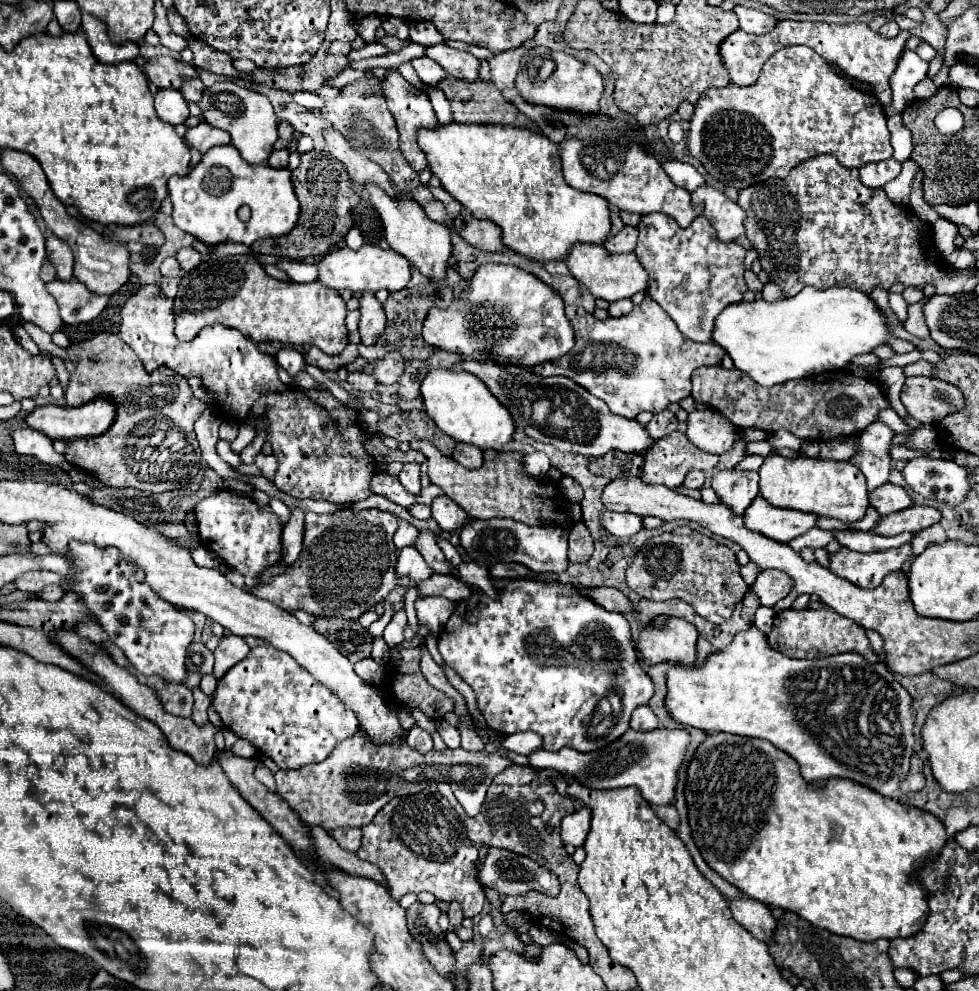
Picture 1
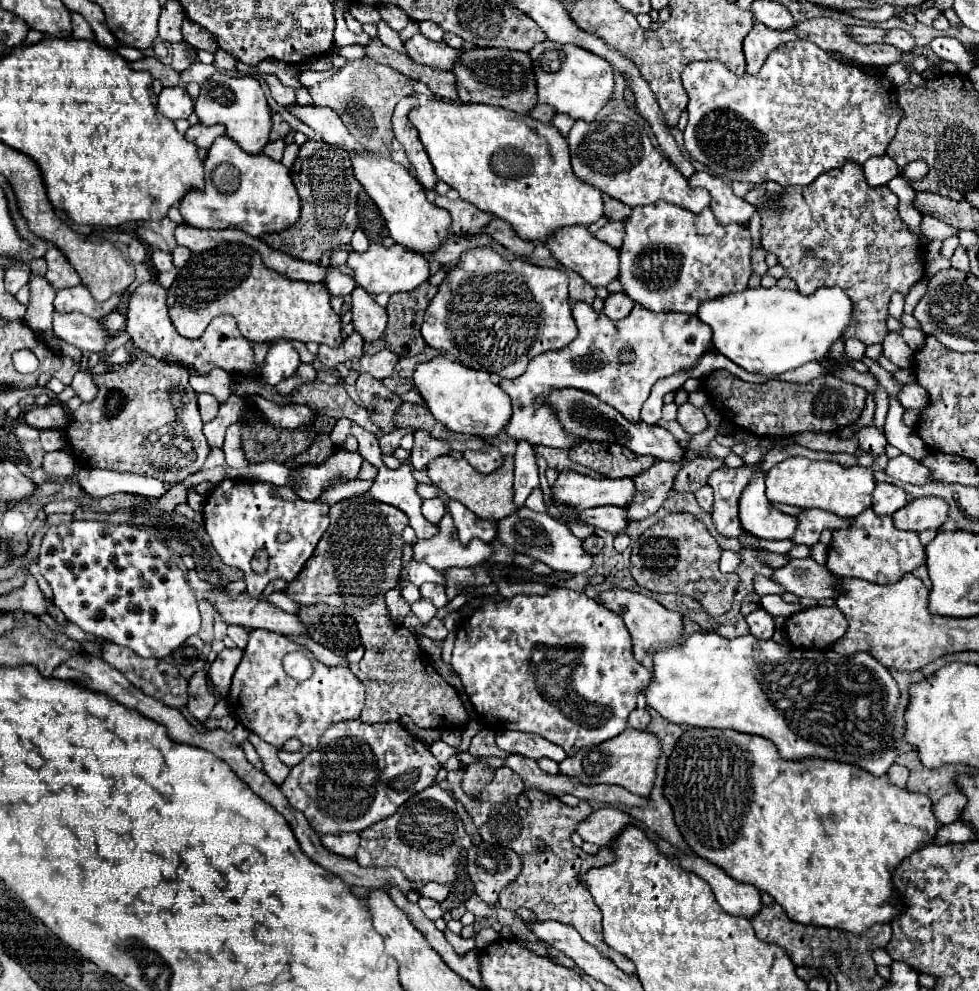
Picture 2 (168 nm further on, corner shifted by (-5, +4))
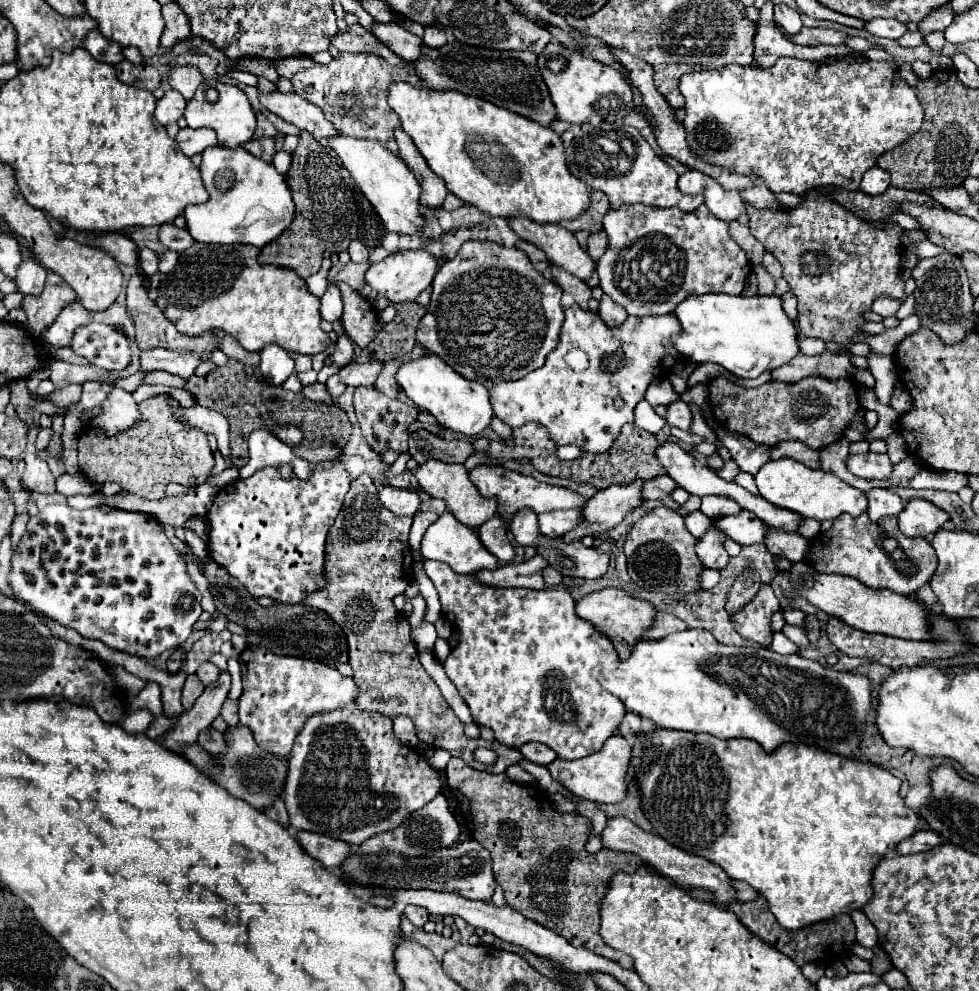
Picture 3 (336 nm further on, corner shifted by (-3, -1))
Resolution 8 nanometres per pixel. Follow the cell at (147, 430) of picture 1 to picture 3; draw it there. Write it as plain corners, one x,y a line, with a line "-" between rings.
157,395
139,403
143,421
139,421
135,429
119,433
119,437
107,439
99,437
99,433
91,433
91,429
85,429
77,443
81,473
99,485
115,481
125,491
137,493
143,499
163,499
169,483
179,483
185,487
197,487
205,483
215,465
207,437
203,431
187,429
183,423
179,423
169,411
169,405
179,407
179,403
169,395

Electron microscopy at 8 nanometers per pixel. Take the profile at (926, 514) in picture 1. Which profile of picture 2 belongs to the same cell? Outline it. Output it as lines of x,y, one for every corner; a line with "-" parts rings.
915,498
901,510
893,514
893,522
899,530
939,530
941,524
947,520
949,504
941,498

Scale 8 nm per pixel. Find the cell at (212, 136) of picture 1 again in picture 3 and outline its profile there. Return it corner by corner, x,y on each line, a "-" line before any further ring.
191,127
179,129
175,141
187,157
193,157
195,153
203,153
207,147
217,145
217,137
211,129
191,129

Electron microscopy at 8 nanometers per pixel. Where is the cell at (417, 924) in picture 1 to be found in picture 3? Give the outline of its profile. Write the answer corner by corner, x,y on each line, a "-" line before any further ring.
407,905
403,913
405,913
405,917
407,917
415,927
423,927
423,925
429,921
429,913
427,913
427,909
423,909
423,907

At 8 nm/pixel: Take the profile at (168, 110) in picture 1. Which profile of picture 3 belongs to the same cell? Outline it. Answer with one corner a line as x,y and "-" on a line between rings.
173,89
167,91
159,101
157,101
157,109
155,109
155,119
161,123
161,125
169,125
177,119
183,117
183,111
185,111
185,99
175,93

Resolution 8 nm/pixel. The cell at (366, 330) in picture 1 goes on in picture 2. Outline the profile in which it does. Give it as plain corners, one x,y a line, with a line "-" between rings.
359,286
353,290
353,324
355,330
363,336
365,342
375,342
385,326
387,326
387,312
383,306
379,306
371,294
361,290

